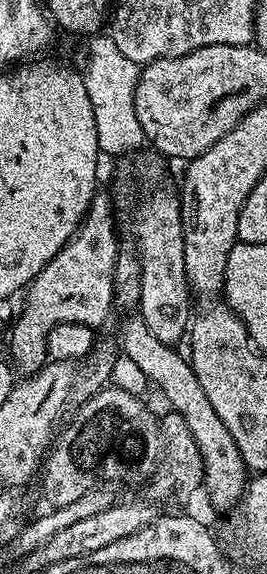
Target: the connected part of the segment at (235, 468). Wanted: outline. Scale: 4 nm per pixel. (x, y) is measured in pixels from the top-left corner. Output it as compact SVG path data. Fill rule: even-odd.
M142 323L135 325L121 339L122 351L142 370L144 379L158 386L170 403L172 411L183 416L191 432L204 465L203 492L206 492L213 507L230 511L238 503L246 488L247 467L241 458L237 444L225 424L217 416L201 388L196 375L193 374L190 361L177 354L174 347L161 343L147 332Z

